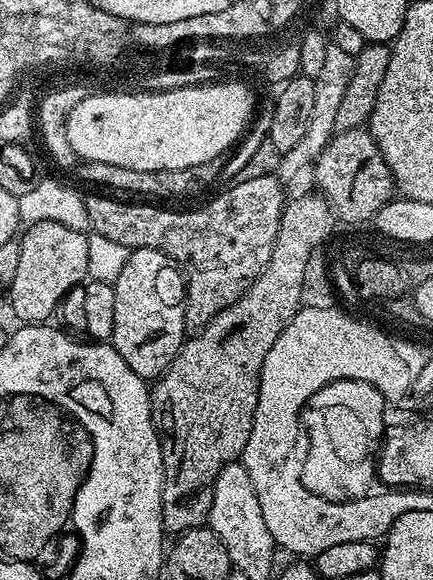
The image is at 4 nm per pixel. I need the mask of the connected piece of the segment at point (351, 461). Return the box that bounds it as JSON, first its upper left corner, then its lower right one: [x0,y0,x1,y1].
[301,379,385,503]

